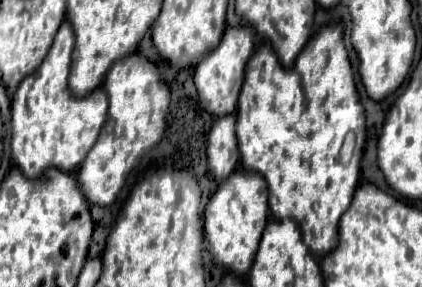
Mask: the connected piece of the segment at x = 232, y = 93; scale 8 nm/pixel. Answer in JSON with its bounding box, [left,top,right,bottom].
[193,26,253,118]

